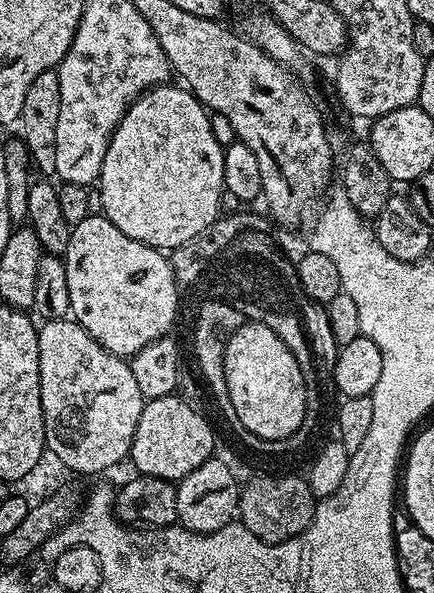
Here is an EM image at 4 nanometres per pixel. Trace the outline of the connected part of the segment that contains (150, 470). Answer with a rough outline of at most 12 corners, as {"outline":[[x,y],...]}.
{"outline":[[173,394],[144,402],[129,456],[178,481],[216,454],[210,421]]}

